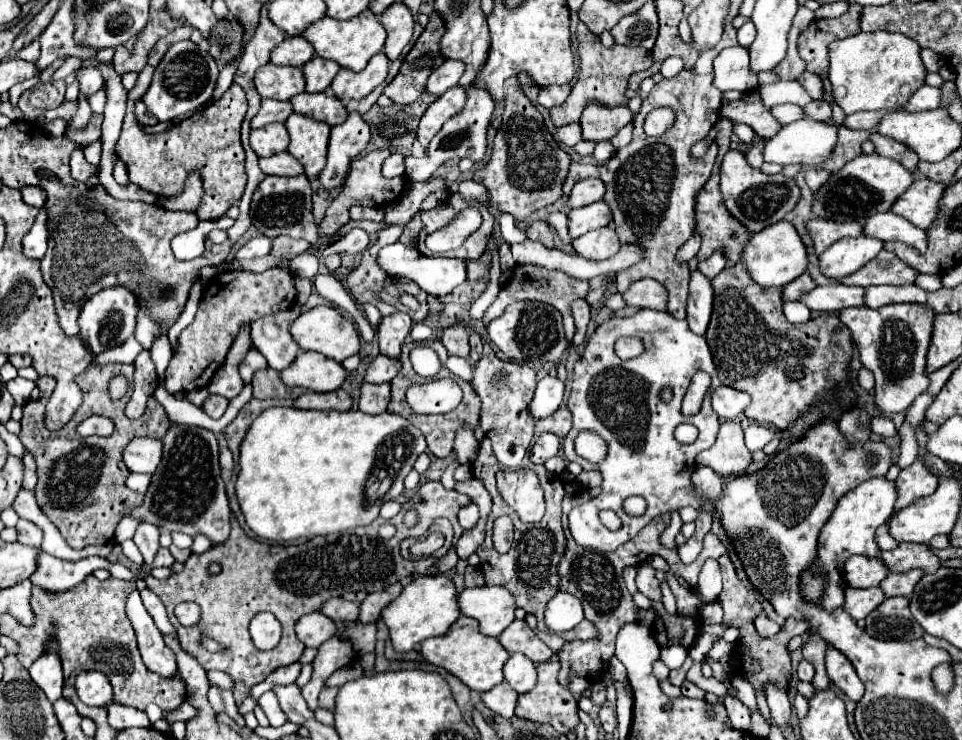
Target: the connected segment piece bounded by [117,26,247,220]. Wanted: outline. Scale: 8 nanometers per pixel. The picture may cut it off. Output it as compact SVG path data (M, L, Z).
M181 26L169 32L155 44L155 48L149 52L149 60L145 68L139 72L139 78L133 86L133 90L127 92L127 114L123 120L123 132L117 144L117 156L127 164L127 172L133 184L141 186L143 190L155 194L155 196L177 196L181 194L185 180L189 172L199 172L203 180L203 198L199 202L199 208L195 210L199 220L217 220L223 216L241 196L245 190L245 152L239 140L241 122L247 112L247 98L239 84L231 84L231 88L213 104L205 106L203 110L197 110L193 116L181 120L179 124L171 126L165 132L147 134L137 124L137 118L133 114L135 100L147 92L151 76L167 48L179 40L185 40L191 36L191 26Z

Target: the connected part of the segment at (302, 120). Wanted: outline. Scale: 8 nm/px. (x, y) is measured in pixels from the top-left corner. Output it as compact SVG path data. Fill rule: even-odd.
M291 114L285 126L291 138L287 152L303 164L309 180L315 178L325 168L327 142L329 142L331 128L327 124L319 124L299 114Z

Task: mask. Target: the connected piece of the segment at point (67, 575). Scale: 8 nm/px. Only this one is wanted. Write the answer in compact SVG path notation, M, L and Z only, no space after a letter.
M41 552L37 556L37 570L33 572L31 582L47 590L67 590L83 582L87 574L93 574L93 570L107 568L107 564L109 562L99 556L89 556L69 562Z

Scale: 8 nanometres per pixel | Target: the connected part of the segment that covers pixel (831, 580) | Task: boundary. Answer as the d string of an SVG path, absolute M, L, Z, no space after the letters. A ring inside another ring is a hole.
M871 478L839 498L831 518L827 520L827 524L819 534L819 544L817 544L819 550L817 562L825 578L823 606L827 606L829 610L843 606L843 590L839 580L845 560L853 554L863 554L869 558L875 558L879 554L879 548L875 544L875 530L881 524L885 524L887 518L893 514L893 504L895 504L895 486L885 478Z

